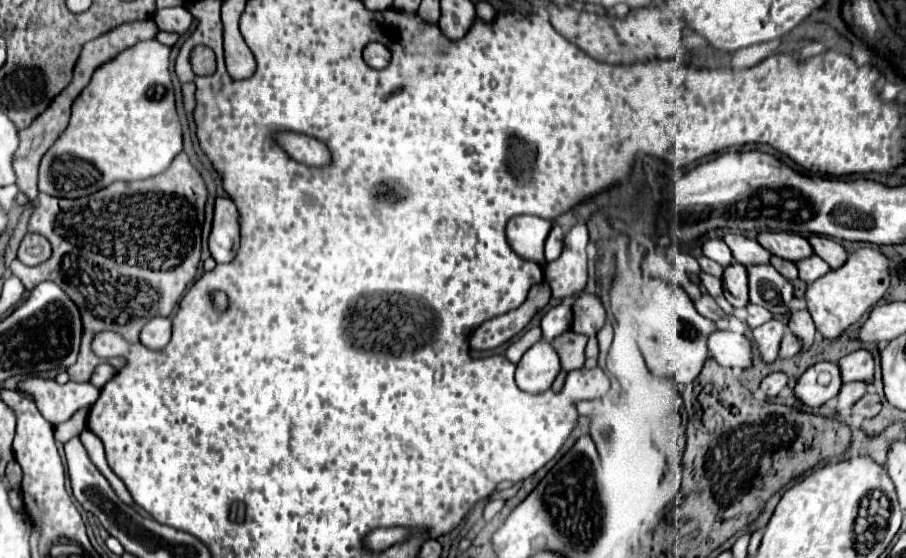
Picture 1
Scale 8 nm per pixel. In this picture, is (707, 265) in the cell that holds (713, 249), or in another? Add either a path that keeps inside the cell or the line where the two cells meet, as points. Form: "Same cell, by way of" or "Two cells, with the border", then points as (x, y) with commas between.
Two cells, with the border (703, 254), (706, 257), (708, 257), (708, 259), (716, 261), (716, 263), (719, 263), (723, 268), (725, 268)

